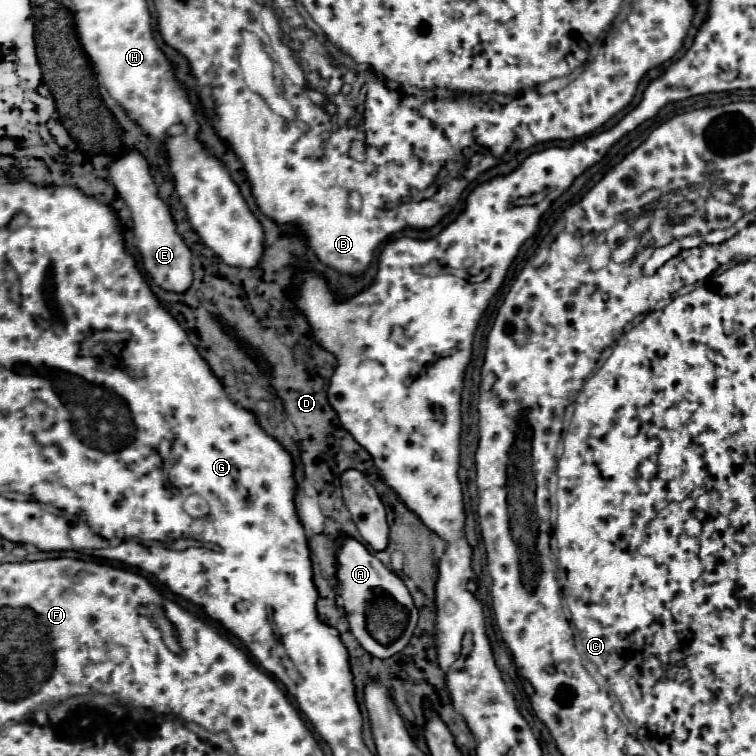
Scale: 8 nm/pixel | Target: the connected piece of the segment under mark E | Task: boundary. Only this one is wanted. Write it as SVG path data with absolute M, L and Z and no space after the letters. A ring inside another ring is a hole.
M130 148L126 154L112 160L108 172L112 184L118 190L118 196L130 208L134 220L134 240L136 240L136 248L142 254L146 272L164 290L186 292L192 284L192 252L176 230L176 222L172 218L170 206L158 194L158 184L150 174L150 162L136 148Z

